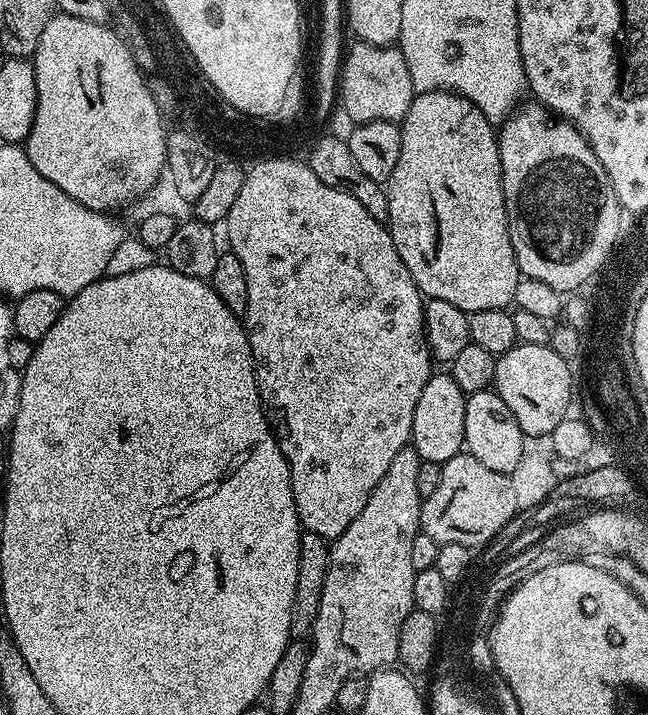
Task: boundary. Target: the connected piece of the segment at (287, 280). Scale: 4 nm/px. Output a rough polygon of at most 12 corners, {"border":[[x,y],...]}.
{"border":[[238,190],[260,402],[301,529],[362,514],[434,375],[358,198]]}

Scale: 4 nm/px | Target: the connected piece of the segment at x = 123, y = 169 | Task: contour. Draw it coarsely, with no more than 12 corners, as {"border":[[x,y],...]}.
{"border":[[61,14],[34,53],[30,162],[105,214],[157,187],[145,73]]}

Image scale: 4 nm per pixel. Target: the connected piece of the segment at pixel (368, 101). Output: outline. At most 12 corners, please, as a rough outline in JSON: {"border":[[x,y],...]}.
{"border":[[359,42],[339,72],[356,125],[403,121],[412,105],[399,47]]}

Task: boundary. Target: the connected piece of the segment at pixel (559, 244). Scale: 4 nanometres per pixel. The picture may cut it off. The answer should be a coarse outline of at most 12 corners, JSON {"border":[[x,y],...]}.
{"border":[[543,104],[498,128],[521,277],[596,276],[622,209],[598,154]]}

